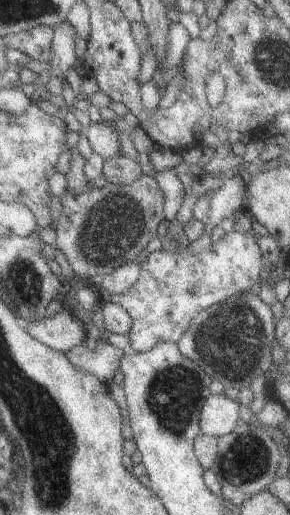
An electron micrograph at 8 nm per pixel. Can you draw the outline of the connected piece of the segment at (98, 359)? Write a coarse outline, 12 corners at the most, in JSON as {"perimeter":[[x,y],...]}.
{"perimeter":[[98,337],[90,350],[76,346],[67,358],[103,382],[112,380],[125,353]]}

